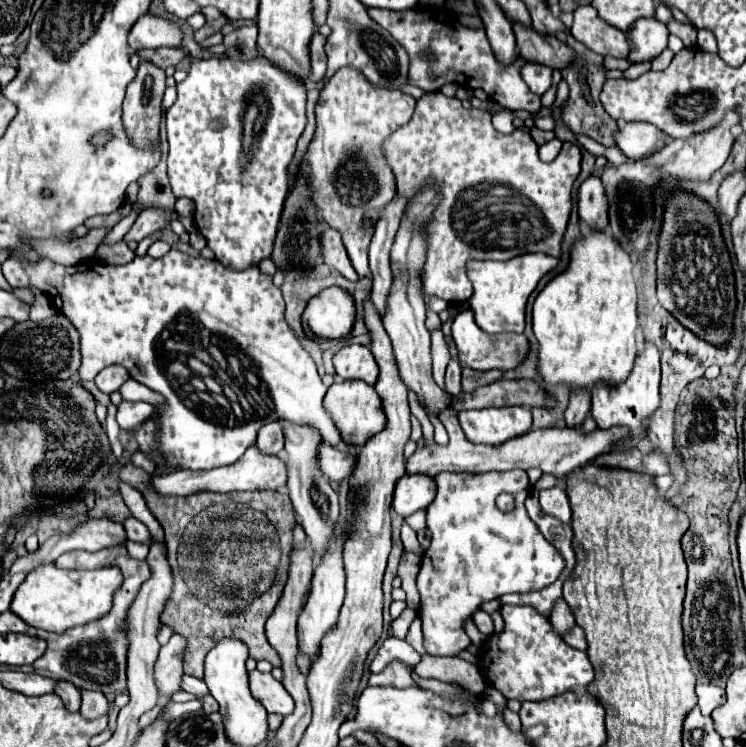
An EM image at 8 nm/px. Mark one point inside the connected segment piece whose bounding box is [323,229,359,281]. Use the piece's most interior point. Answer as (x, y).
(334, 254)

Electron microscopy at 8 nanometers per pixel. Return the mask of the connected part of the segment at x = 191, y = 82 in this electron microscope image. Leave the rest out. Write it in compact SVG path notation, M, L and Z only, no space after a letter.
M259 55L259 59L251 63L235 63L227 57L211 57L211 59L199 59L191 63L189 75L183 83L177 83L177 101L171 109L165 111L167 119L167 139L169 139L169 181L173 187L175 197L189 197L195 201L195 225L201 231L201 235L207 239L207 247L215 253L215 259L223 263L225 267L231 267L235 271L245 271L249 267L259 265L261 259L267 259L271 255L271 243L275 239L275 231L279 225L279 211L283 209L283 199L287 195L287 167L293 161L295 145L303 133L307 124L306 103L307 90L315 89L316 84L311 81L295 81L293 75L287 75L279 69L275 69L273 63L269 63L265 57Z

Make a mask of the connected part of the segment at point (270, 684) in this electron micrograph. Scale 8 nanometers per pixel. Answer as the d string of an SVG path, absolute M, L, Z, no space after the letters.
M257 669L249 673L249 689L253 697L267 709L267 713L289 715L295 709L291 695L285 691L281 681L271 673L259 673Z

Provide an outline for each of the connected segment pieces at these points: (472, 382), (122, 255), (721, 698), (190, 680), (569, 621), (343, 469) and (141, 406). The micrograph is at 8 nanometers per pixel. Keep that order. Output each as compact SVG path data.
M465 367L463 369L463 389L465 391L473 391L477 389L479 385L489 385L489 383L495 383L501 379L501 371L499 369L491 369L491 371L475 371L475 369L469 369Z
M119 241L115 245L101 245L97 249L97 257L101 263L107 263L107 265L123 265L127 261L133 261L135 253L127 247L127 243Z
M697 685L697 697L699 697L699 709L703 715L711 715L715 707L721 707L725 703L725 689L717 685Z
M183 677L183 681L181 681L181 689L187 691L187 693L193 693L193 695L197 695L197 697L207 693L207 685L205 685L205 681L195 679L195 677Z
M559 599L559 611L555 611L553 619L549 619L549 621L551 621L551 625L559 637L567 635L575 627L575 619L573 619L573 615L571 615L571 611L563 599Z
M321 445L317 451L317 467L325 479L331 481L341 481L351 475L355 465L355 457L349 457L347 453L331 447L331 445Z
M121 401L117 407L117 423L121 429L131 431L131 427L137 427L143 423L143 419L149 419L153 411L153 405L149 403L131 403L131 401Z

